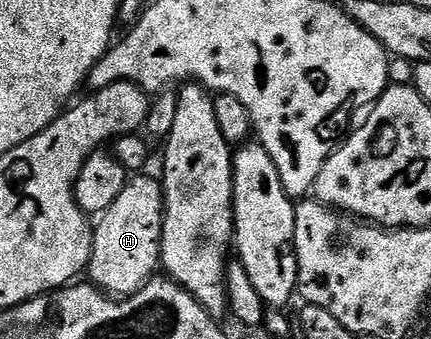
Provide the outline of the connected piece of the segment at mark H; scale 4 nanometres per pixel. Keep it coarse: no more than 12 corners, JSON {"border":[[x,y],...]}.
{"border":[[132,176],[99,215],[86,271],[109,296],[157,273],[164,188]]}

